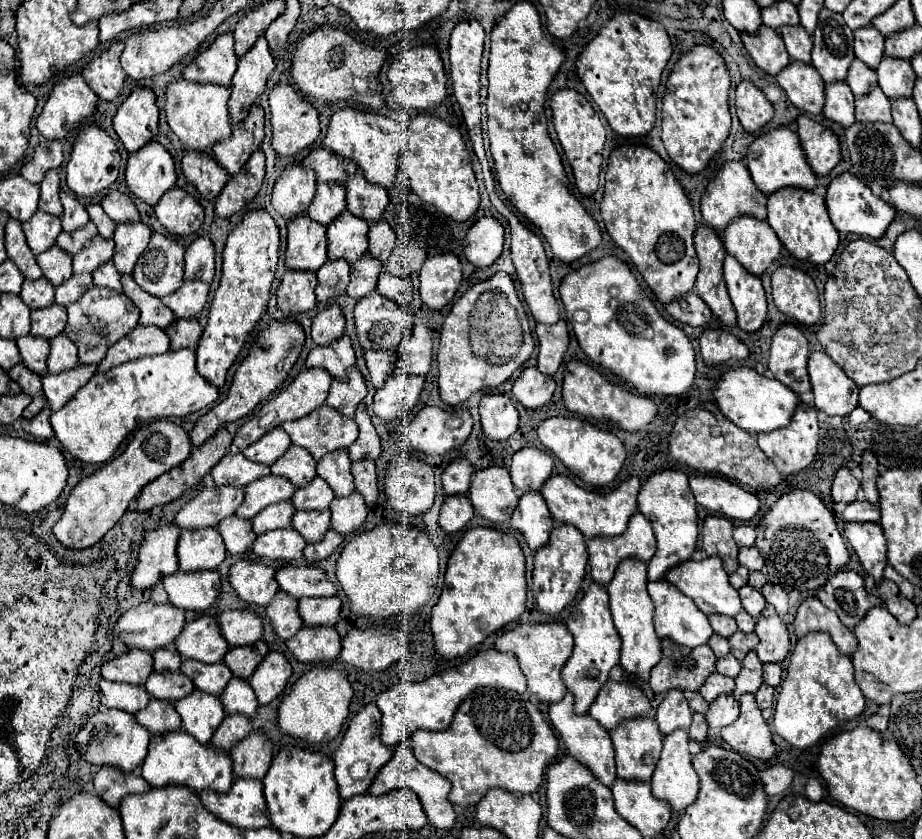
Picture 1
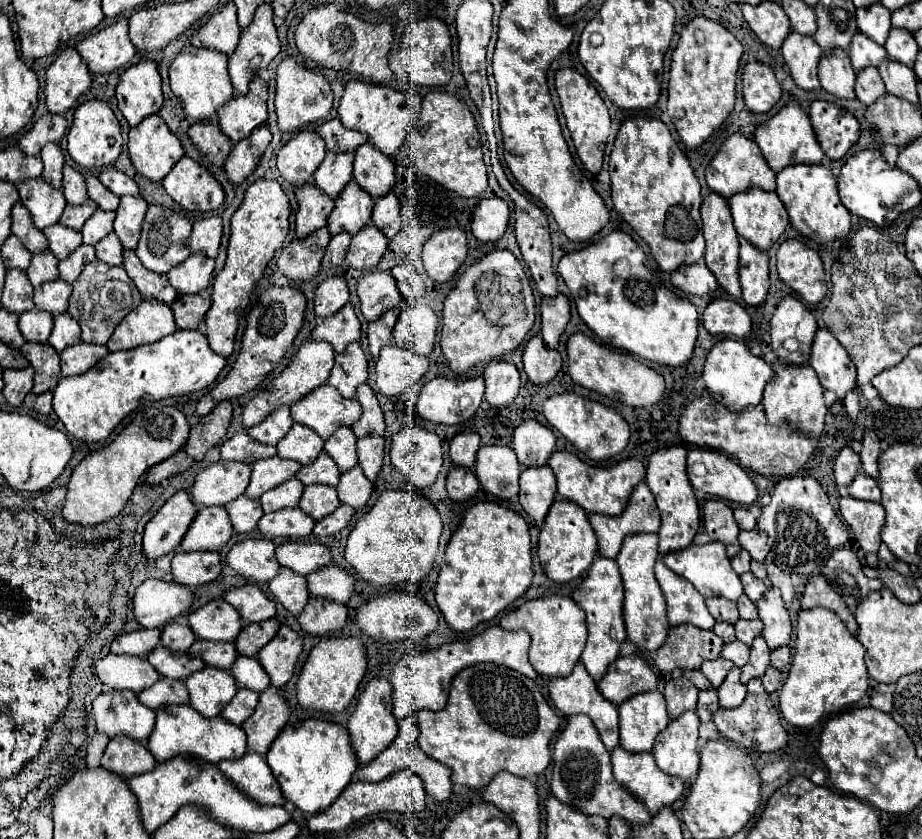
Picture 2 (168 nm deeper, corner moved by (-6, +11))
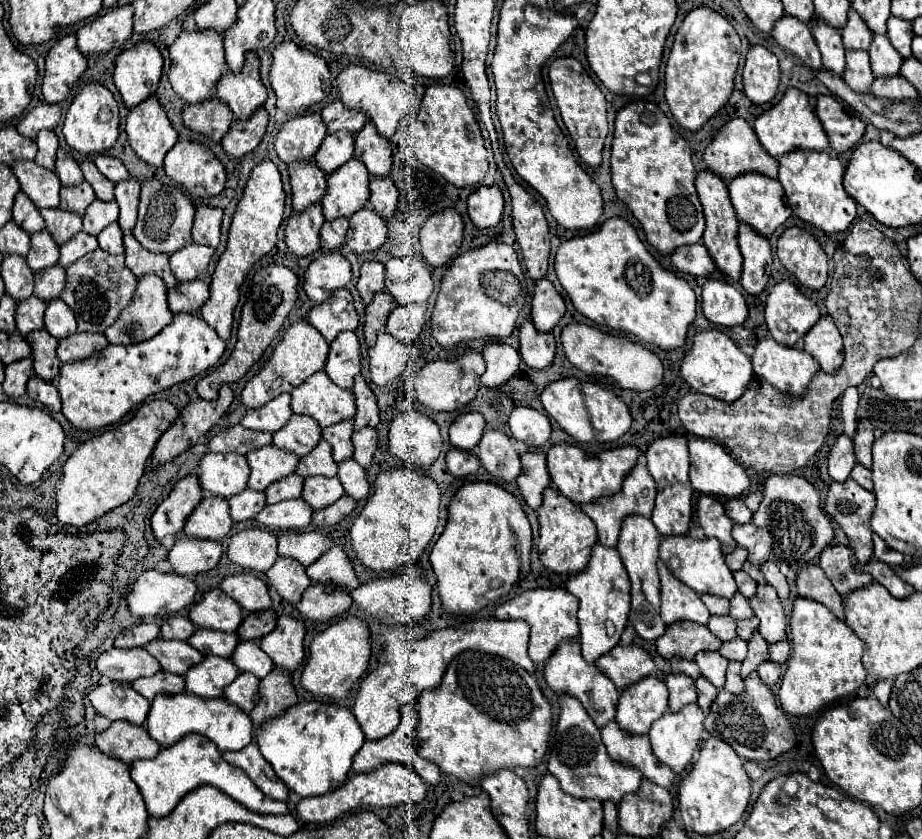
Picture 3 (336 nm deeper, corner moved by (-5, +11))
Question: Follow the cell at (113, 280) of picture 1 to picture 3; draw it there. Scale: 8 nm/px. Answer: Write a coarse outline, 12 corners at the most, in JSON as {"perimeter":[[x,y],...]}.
{"perimeter":[[111,223],[97,235],[99,249],[123,253],[123,231]]}

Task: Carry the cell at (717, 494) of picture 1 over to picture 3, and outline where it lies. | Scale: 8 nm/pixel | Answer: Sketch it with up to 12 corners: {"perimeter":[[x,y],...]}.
{"perimeter":[[691,439],[689,479],[705,495],[743,497],[745,469],[719,443]]}

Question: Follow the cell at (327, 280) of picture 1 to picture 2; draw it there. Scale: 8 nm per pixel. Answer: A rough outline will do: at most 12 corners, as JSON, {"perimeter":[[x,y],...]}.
{"perimeter":[[350,233],[332,237],[322,257],[324,271],[342,265]]}

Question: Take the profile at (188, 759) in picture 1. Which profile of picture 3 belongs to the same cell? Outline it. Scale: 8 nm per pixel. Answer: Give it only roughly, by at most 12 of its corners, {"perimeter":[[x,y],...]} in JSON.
{"perimeter":[[157,695],[145,727],[161,747],[185,735],[239,751],[247,713],[225,699]]}

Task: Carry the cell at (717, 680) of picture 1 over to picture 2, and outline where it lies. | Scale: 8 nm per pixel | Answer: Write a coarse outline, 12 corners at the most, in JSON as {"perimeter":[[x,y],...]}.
{"perimeter":[[718,657],[704,661],[700,671],[710,679],[714,689],[732,669],[732,663]]}

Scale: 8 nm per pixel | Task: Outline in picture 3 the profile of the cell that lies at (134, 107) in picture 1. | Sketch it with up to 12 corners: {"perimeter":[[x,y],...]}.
{"perimeter":[[151,41],[115,59],[129,111],[155,95],[163,57]]}

